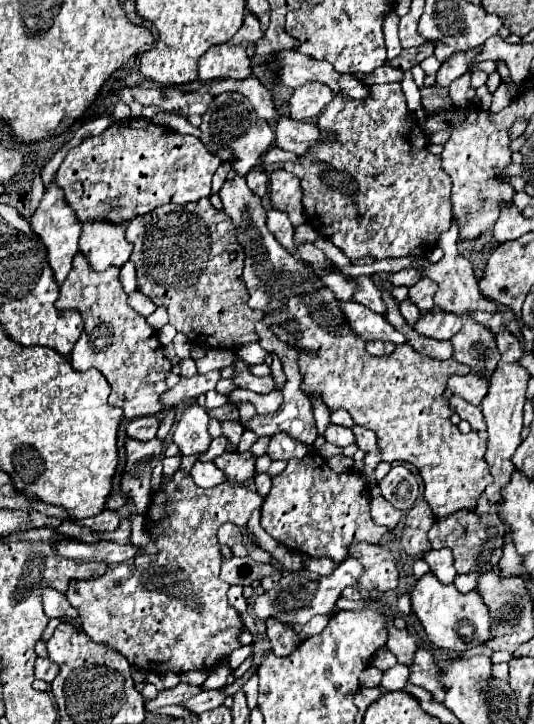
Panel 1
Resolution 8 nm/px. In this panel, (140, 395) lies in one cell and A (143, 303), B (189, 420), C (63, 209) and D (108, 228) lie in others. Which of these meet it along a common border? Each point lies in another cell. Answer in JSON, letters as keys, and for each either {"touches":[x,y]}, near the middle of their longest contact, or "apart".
{"A":{"touches":[133,308]},"B":"apart","C":{"touches":[70,269]},"D":{"touches":[93,266]}}

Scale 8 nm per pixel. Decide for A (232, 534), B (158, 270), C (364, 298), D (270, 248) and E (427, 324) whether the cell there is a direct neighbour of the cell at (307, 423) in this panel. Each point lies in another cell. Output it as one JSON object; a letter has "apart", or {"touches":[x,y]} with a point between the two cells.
{"A":"apart","B":{"touches":[255,330]},"C":"apart","D":{"touches":[297,362]},"E":"apart"}

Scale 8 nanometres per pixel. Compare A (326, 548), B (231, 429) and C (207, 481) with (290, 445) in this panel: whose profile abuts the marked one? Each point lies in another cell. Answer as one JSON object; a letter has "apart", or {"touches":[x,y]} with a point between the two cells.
{"A":{"touches":[300,458]},"B":"apart","C":"apart"}

